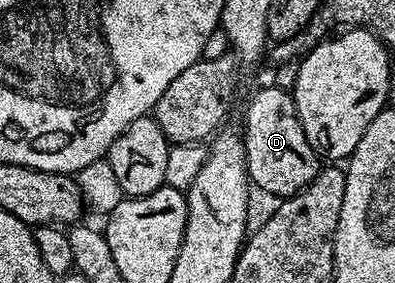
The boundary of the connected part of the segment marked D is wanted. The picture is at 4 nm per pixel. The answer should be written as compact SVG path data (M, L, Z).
M266 86L250 98L245 108L243 139L250 181L276 198L294 196L296 192L305 191L318 174L317 151L311 142L307 142L307 134L303 134L303 126L297 117L295 102L284 88Z

